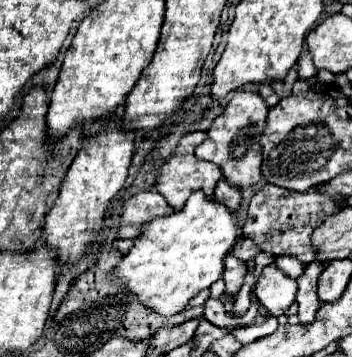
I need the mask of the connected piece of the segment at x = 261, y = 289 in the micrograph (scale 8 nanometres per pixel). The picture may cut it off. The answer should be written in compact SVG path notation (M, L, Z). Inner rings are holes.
M276 266L264 268L256 282L256 296L270 316L286 314L296 300L296 290L296 280L284 276Z

